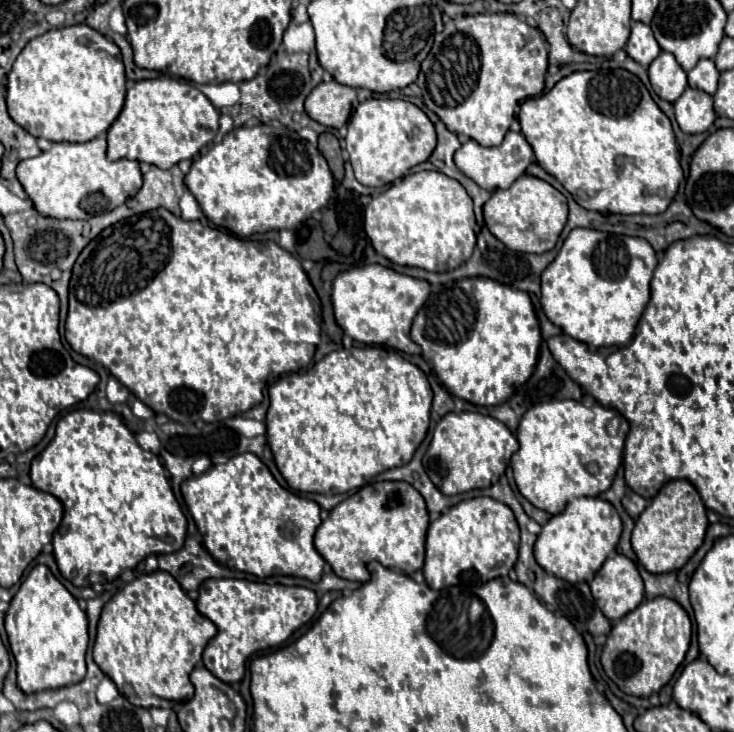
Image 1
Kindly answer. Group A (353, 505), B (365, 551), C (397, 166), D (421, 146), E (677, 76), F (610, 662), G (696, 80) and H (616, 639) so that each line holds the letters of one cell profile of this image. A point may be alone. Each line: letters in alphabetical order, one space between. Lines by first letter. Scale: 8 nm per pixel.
A B
C D
E
F H
G

